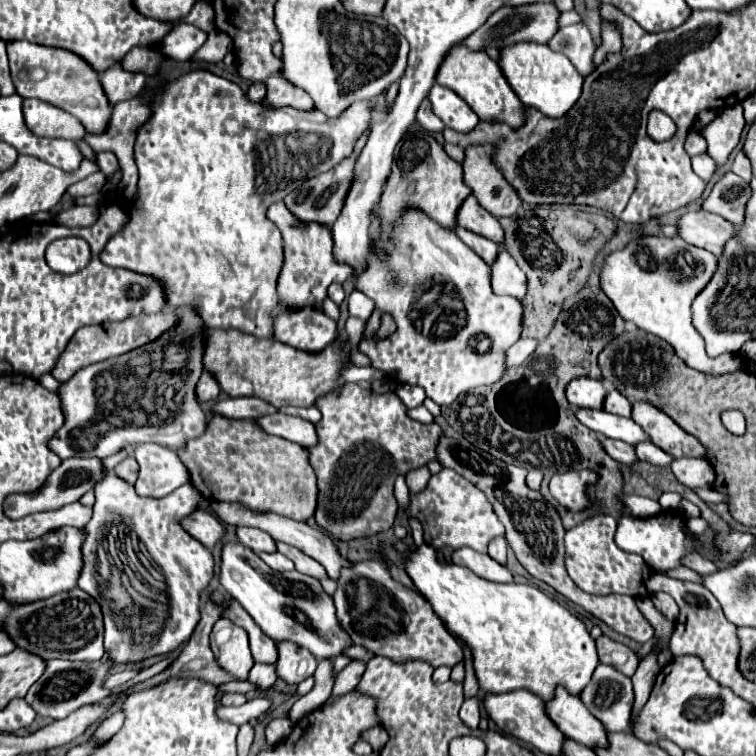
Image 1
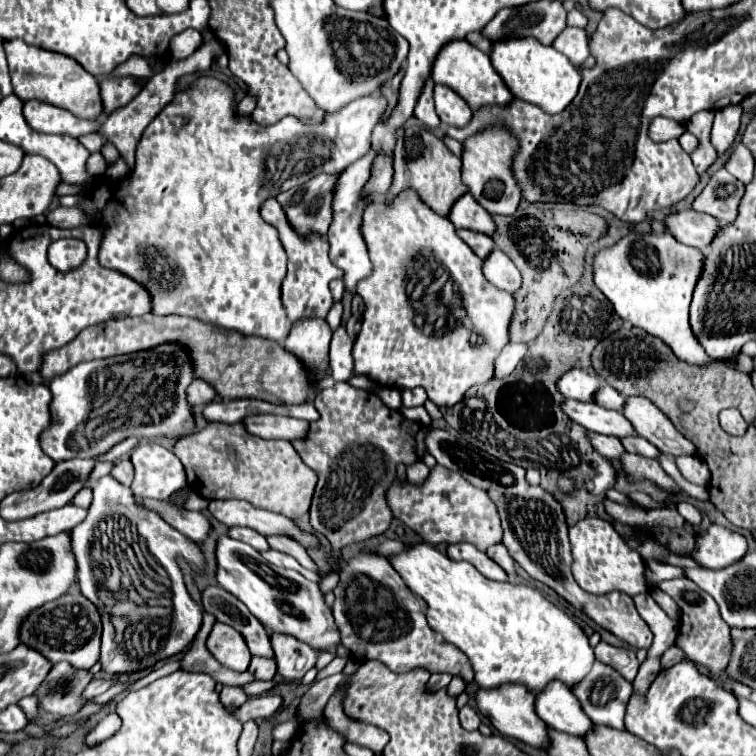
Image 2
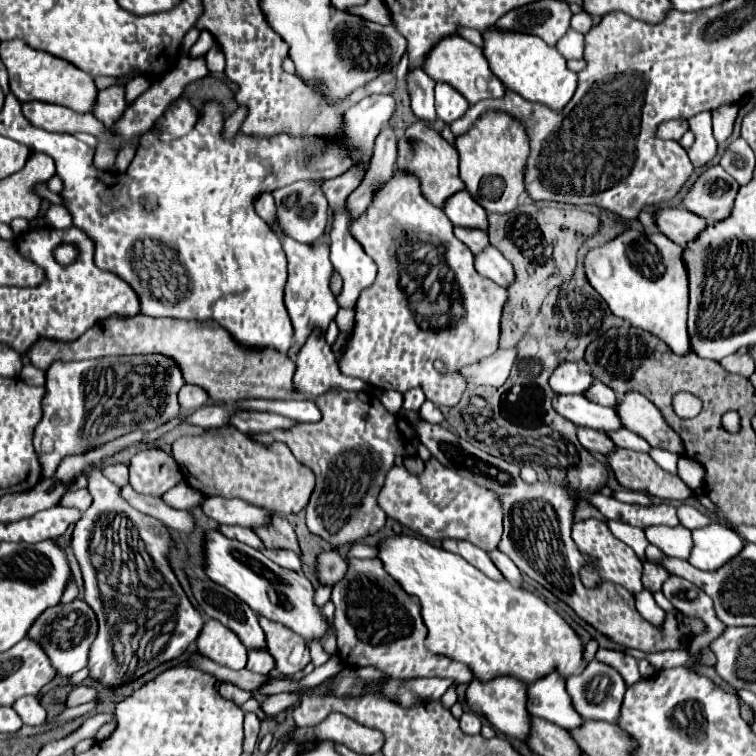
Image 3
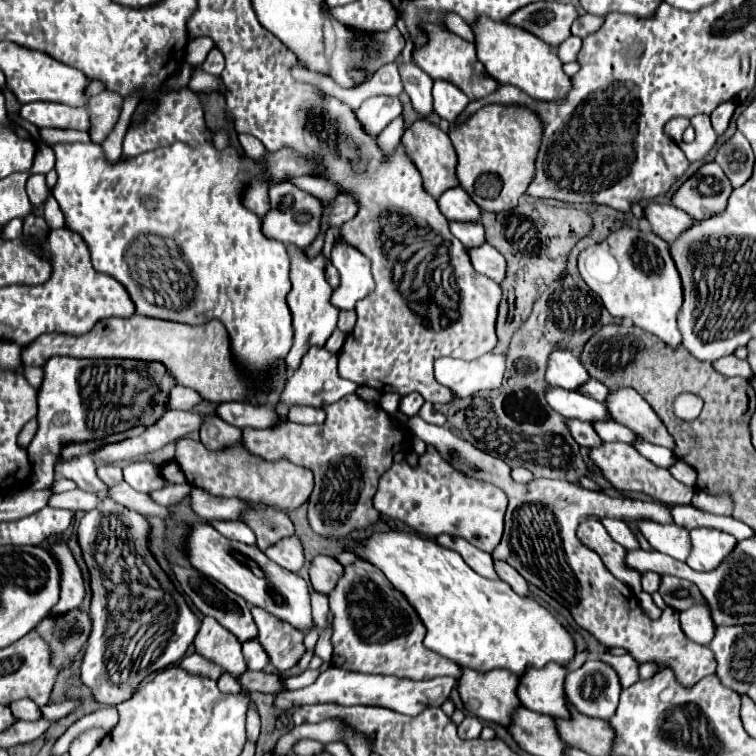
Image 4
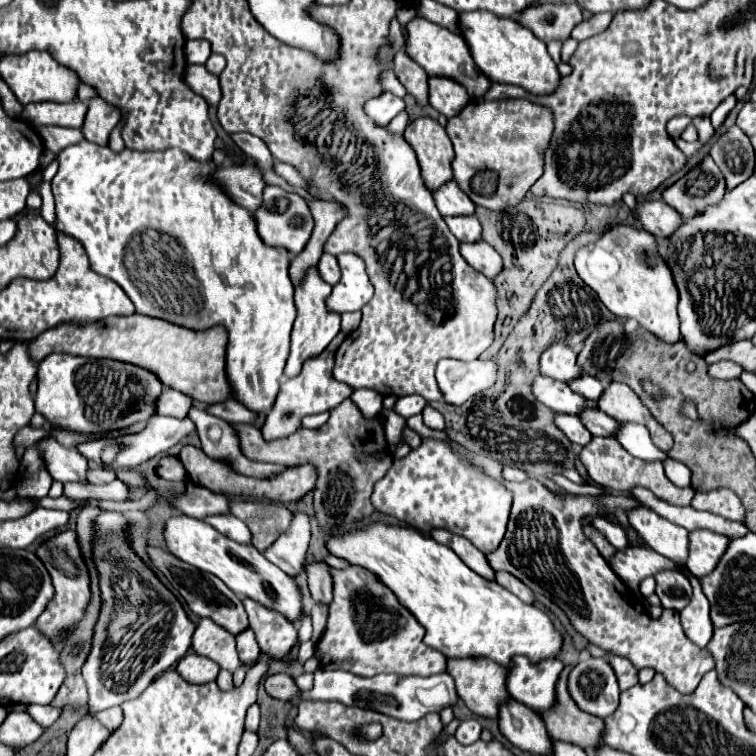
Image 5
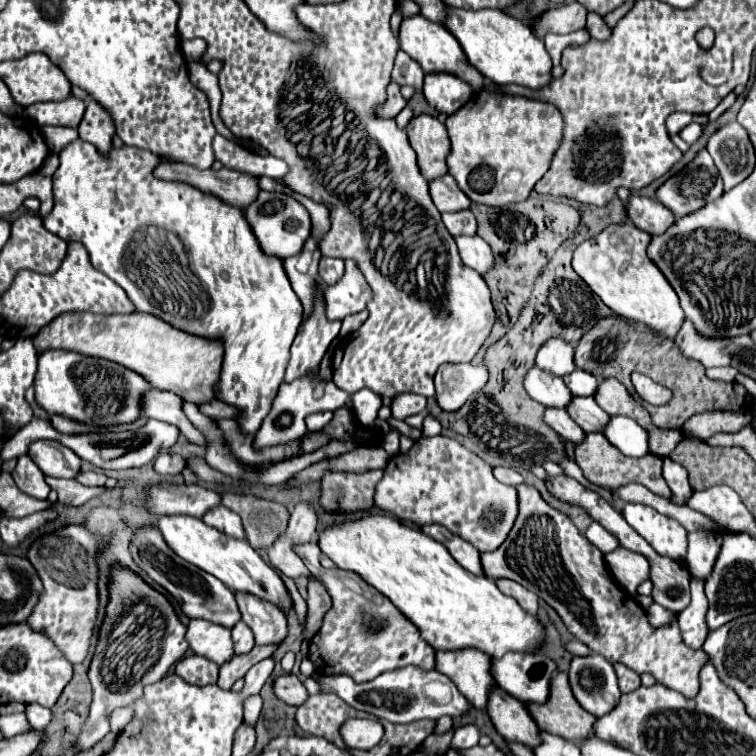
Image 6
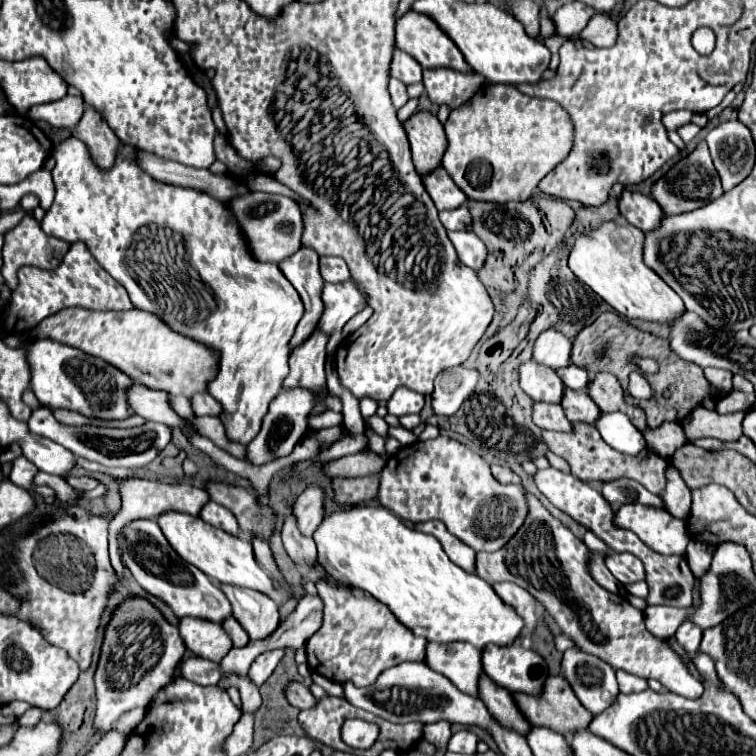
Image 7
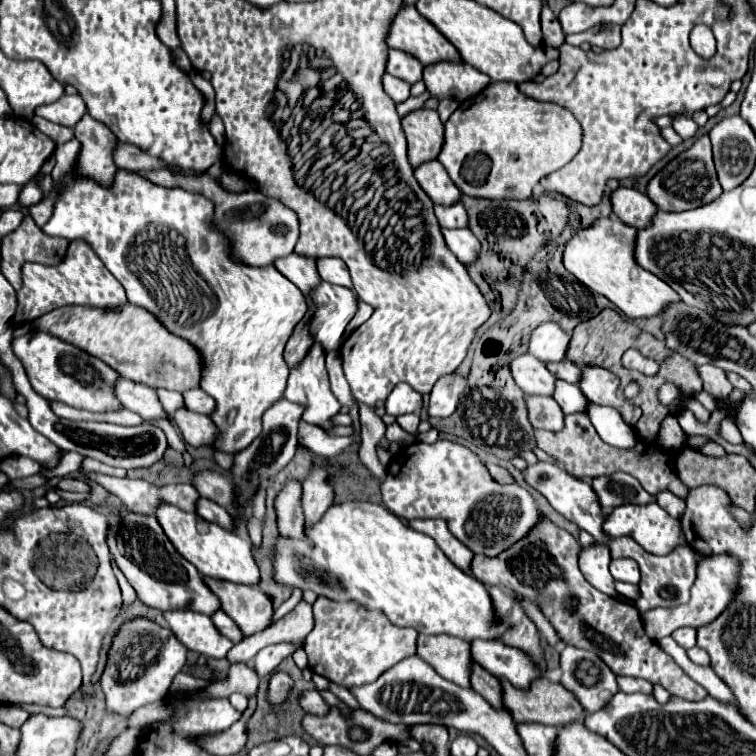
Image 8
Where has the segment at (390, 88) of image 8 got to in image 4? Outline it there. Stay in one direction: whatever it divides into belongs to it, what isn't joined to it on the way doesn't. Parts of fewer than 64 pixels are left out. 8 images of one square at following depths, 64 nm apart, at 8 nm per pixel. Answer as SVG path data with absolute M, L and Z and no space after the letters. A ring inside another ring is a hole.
M372 96L362 102L362 106L356 110L358 120L362 122L364 130L368 134L378 136L386 124L390 124L396 116L402 114L402 104L398 98L392 96Z

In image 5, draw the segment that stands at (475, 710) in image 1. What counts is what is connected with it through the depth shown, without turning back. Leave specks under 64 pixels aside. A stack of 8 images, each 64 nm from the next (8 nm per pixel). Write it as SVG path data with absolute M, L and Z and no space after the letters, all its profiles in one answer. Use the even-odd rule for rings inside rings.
M466 720L466 722L462 722L462 724L458 726L454 738L456 738L460 744L468 746L468 744L474 744L476 740L480 740L480 732L482 732L482 728L480 728L480 724L478 724L476 720Z

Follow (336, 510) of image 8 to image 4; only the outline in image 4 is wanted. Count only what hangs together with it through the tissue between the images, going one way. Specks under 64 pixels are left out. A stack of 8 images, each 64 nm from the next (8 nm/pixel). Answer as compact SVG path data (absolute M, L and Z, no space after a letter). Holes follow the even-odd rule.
M372 532L364 540L350 540L346 552L384 572L388 582L404 594L426 626L424 646L474 670L504 668L516 676L526 666L558 662L568 666L574 658L572 636L554 616L532 598L520 598L506 582L476 574L460 554L414 532Z

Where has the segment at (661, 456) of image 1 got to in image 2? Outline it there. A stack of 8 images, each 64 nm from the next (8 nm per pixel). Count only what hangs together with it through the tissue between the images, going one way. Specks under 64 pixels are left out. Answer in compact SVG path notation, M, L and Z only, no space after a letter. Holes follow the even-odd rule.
M624 436L624 438L620 438L620 442L632 454L644 454L648 458L658 458L658 454L660 454L660 450L656 446L652 446L648 440L644 440L642 436Z

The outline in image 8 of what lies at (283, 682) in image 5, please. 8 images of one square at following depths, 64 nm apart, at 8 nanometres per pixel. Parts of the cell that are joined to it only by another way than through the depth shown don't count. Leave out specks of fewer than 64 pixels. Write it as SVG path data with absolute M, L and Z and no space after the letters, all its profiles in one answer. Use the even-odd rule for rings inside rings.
M318 690L304 692L304 696L300 698L300 706L304 708L306 714L314 714L314 716L324 716L330 712L328 702L322 698L322 694Z

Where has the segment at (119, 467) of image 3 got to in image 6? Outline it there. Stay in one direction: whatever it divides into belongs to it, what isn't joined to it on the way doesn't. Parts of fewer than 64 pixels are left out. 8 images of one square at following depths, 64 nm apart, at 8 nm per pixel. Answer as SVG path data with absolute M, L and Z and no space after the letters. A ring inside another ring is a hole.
M82 472L78 474L76 482L84 484L84 486L102 486L108 478L104 474L98 474L98 472Z

